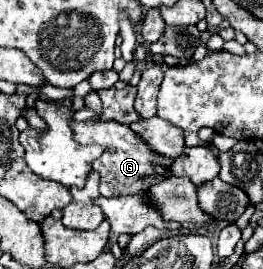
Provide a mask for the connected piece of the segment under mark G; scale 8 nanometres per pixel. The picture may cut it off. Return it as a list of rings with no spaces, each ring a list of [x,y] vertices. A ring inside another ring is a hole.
[[[71,118],[69,126],[73,128],[73,140],[77,140],[79,144],[101,144],[105,148],[105,152],[93,162],[93,170],[99,172],[99,176],[101,176],[101,186],[99,186],[101,196],[137,194],[149,182],[153,184],[153,178],[155,178],[153,162],[165,164],[165,166],[169,166],[173,162],[169,158],[149,152],[149,148],[143,144],[143,140],[137,134],[133,134],[133,130],[129,126],[123,126],[119,122],[111,122],[111,120],[109,122],[101,122],[101,120],[75,122]]]

